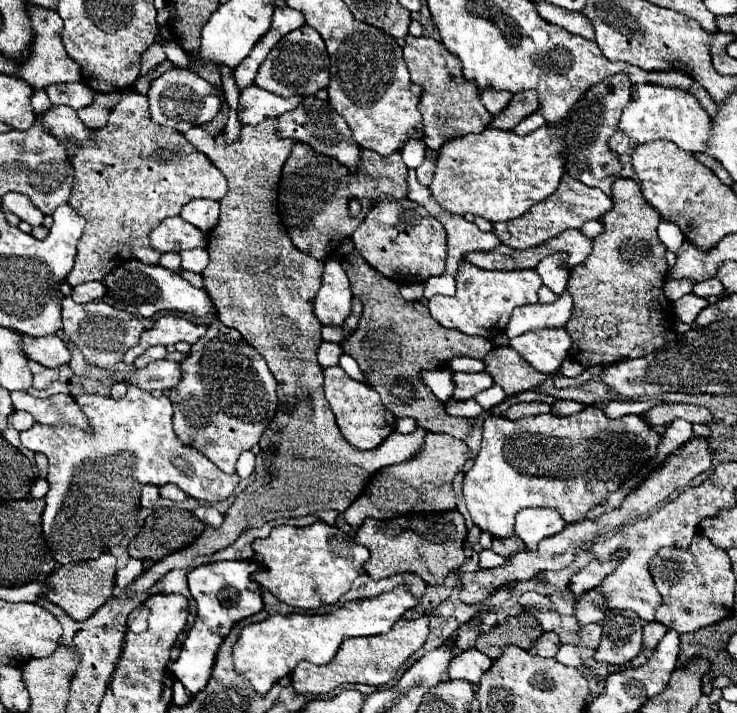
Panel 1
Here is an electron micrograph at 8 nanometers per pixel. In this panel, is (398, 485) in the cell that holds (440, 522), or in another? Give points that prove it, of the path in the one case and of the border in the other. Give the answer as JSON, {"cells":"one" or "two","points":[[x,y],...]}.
{"cells":"two","points":[[356,529],[360,528],[362,523],[365,523],[365,520],[369,518],[386,520],[402,515],[410,515],[410,513],[456,510]]}

